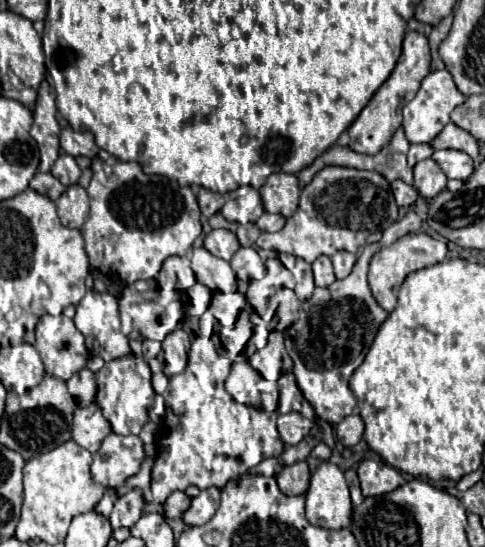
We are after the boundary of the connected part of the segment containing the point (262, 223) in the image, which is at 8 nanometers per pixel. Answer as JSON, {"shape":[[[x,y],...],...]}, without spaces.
{"shape":[[[263,212],[263,216],[257,220],[257,226],[261,232],[279,232],[283,224],[285,224],[285,216],[271,214],[271,212]]]}

